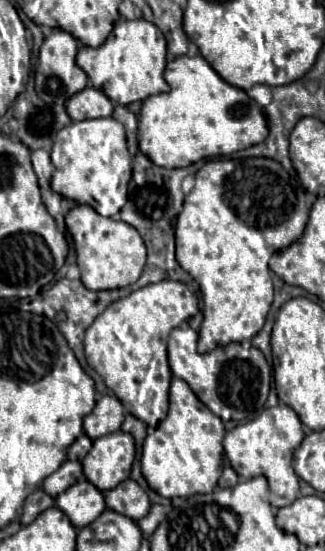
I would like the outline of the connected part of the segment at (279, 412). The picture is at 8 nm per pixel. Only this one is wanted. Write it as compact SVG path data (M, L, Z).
M277 405L277 407L265 409L253 421L247 421L228 431L223 447L237 475L245 479L265 475L271 489L271 505L285 507L285 505L291 505L299 495L299 477L295 475L291 461L293 461L293 451L299 447L303 437L305 437L303 423L299 421L297 413L287 405Z

